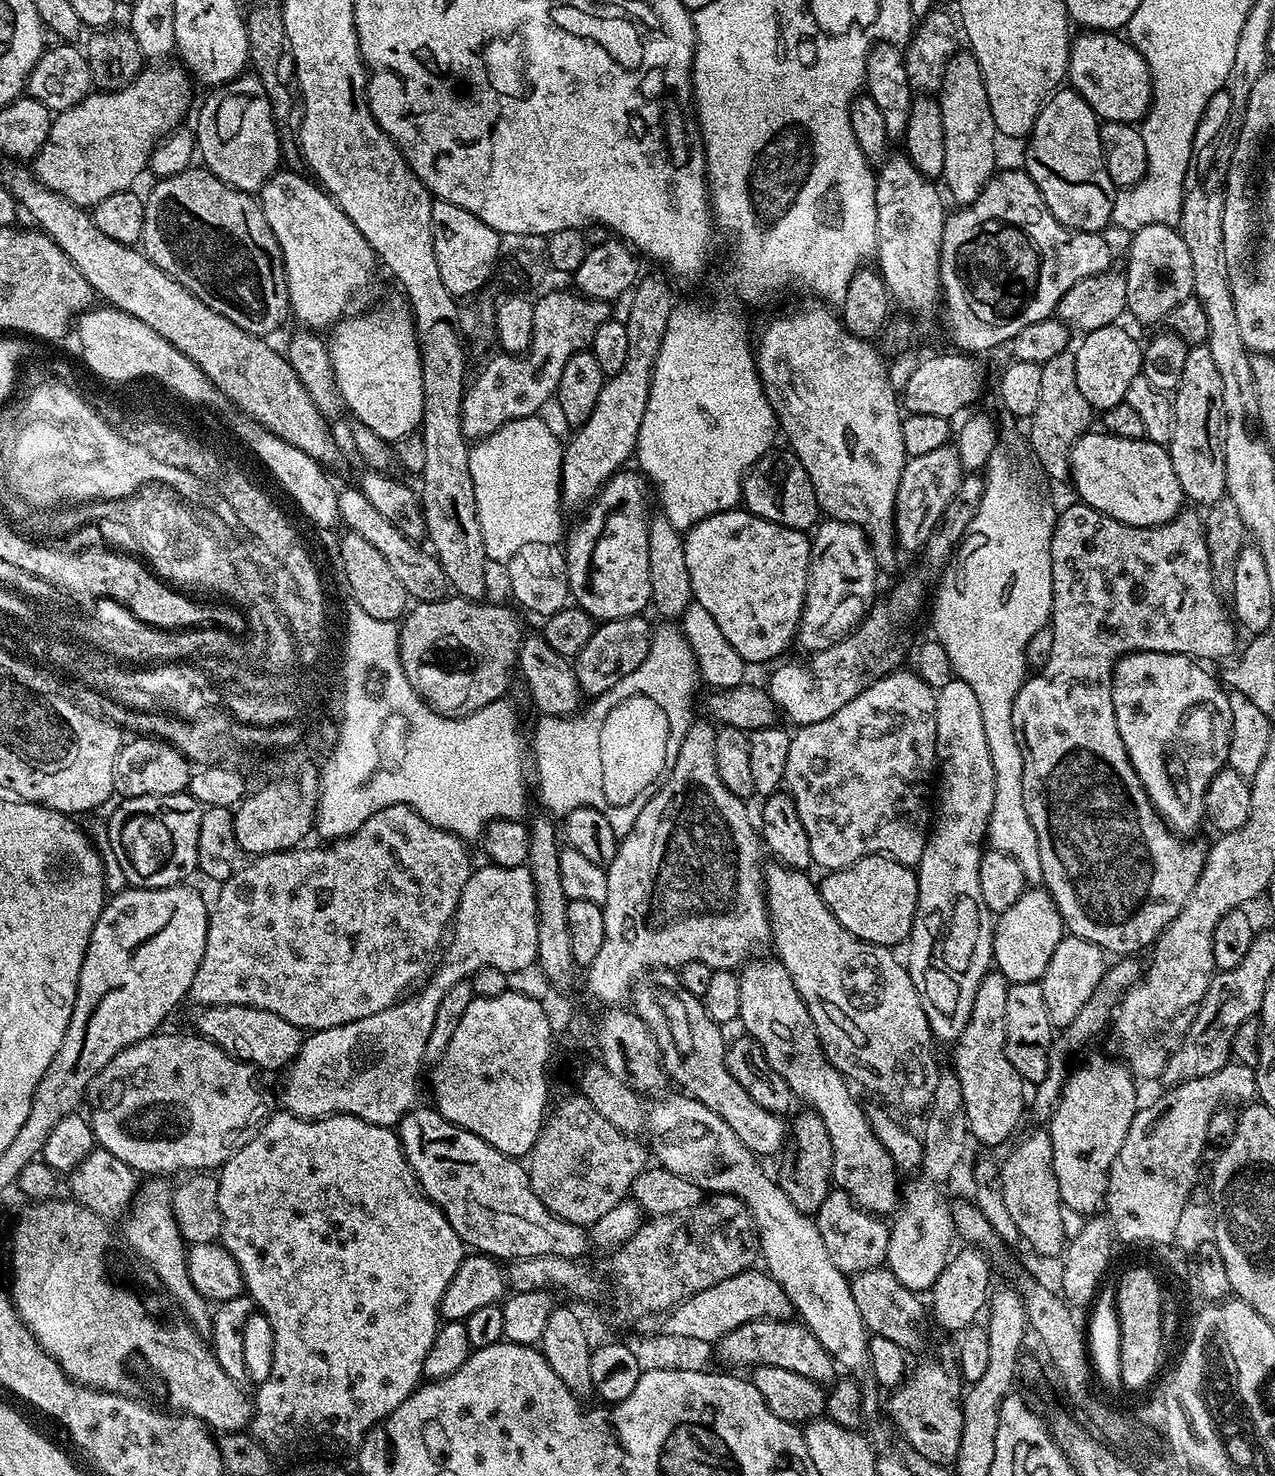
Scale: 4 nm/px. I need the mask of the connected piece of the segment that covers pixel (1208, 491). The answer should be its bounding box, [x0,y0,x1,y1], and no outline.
[1166,346,1226,506]

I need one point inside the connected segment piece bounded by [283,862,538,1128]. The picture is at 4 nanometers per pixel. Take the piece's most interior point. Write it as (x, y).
(368, 1069)

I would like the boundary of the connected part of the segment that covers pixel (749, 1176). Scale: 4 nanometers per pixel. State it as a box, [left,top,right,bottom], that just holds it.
[646,1095,872,1377]

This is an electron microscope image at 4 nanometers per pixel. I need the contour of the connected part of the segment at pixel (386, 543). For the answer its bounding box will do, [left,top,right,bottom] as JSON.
[336,487,449,602]

